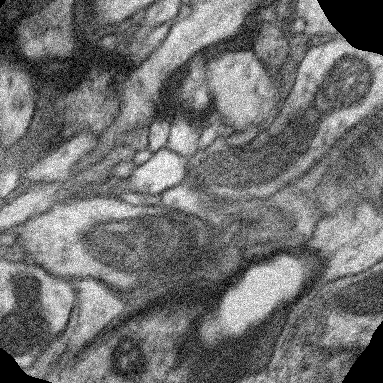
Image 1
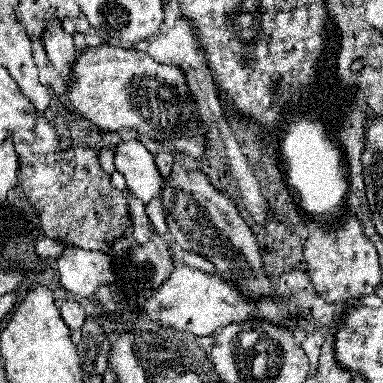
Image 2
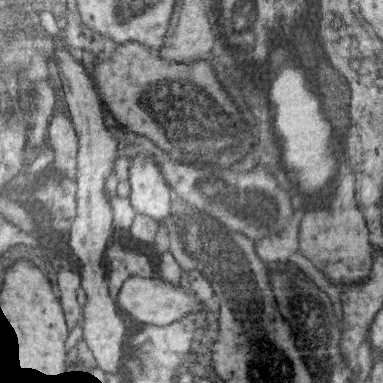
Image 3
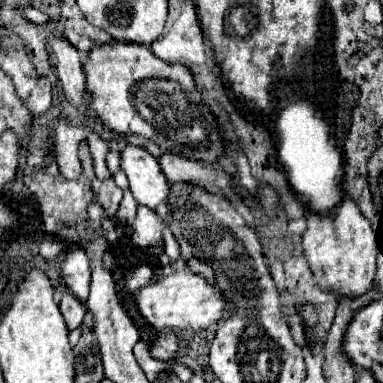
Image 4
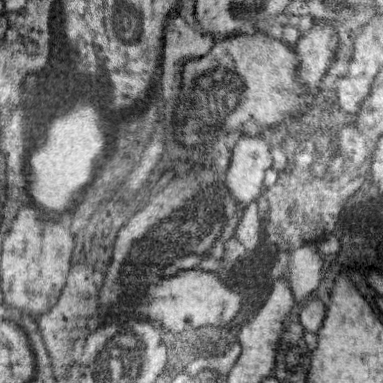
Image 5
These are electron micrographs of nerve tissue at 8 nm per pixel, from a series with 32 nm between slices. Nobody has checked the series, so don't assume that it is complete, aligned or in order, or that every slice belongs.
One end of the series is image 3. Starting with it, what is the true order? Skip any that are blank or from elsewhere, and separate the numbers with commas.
3, 1, 4, 5, 2

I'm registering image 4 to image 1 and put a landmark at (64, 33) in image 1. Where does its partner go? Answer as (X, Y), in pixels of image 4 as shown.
(7, 232)

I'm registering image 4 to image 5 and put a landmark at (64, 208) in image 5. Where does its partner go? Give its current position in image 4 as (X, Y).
(312, 210)

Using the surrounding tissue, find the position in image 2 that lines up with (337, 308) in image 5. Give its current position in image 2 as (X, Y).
(48, 306)

